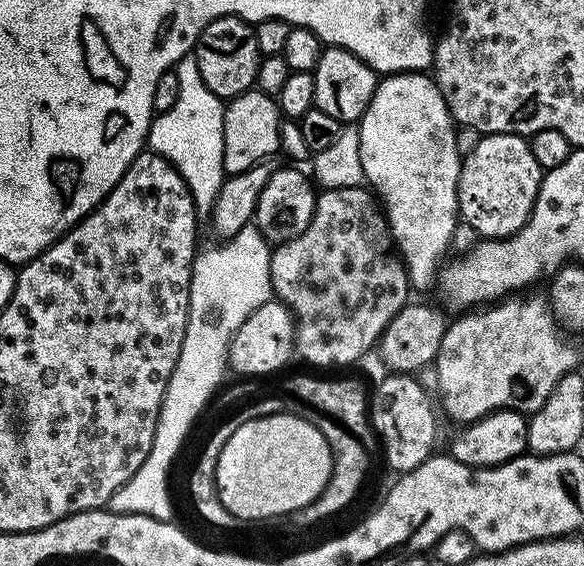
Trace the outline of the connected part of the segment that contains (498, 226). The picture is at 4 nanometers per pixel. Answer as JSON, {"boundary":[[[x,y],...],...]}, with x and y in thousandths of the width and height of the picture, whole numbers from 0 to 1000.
{"boundary":[[[880,237],[824,239],[818,258],[788,284],[781,330],[781,366],[795,389],[817,410],[817,419],[868,424],[904,389],[925,339],[928,299],[914,279],[909,253]]]}

